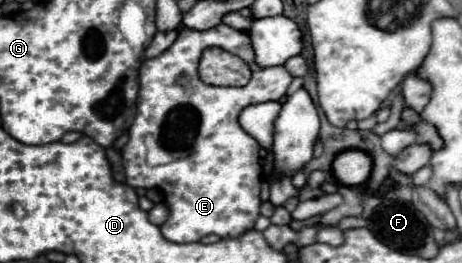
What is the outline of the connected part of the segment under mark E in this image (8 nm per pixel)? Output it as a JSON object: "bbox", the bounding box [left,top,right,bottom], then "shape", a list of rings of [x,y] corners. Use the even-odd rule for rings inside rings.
{"bbox":[122,22,292,242],"shape":[[[224,22],[216,24],[210,30],[194,30],[194,28],[182,28],[176,42],[164,50],[156,58],[146,58],[140,68],[140,96],[136,104],[134,122],[130,126],[130,142],[122,150],[124,160],[124,172],[126,172],[126,184],[132,188],[160,188],[166,196],[166,202],[170,206],[168,220],[160,226],[164,238],[172,242],[196,242],[206,234],[218,234],[220,238],[238,238],[244,232],[254,228],[254,222],[260,216],[260,184],[262,184],[262,166],[260,156],[256,148],[256,140],[242,130],[238,124],[238,114],[250,106],[270,100],[282,100],[288,86],[292,82],[290,72],[284,66],[272,66],[272,68],[260,68],[254,60],[254,50],[250,46],[250,36],[246,32],[234,30],[226,26]],[[206,48],[226,48],[232,54],[238,54],[246,60],[246,64],[252,70],[252,78],[242,88],[222,88],[222,86],[208,86],[198,78],[198,62]],[[152,134],[158,138],[160,144],[166,148],[178,150],[182,156],[170,164],[164,166],[148,166],[146,164],[146,146],[144,136]]]}

